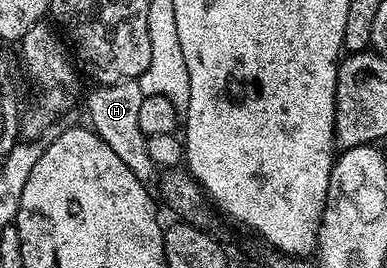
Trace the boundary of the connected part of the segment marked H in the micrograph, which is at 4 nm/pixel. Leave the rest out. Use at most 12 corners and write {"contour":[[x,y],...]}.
{"contour":[[140,82],[97,85],[88,126],[141,183],[155,168]]}

